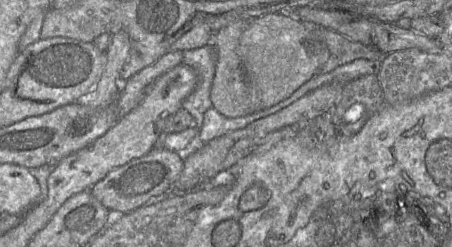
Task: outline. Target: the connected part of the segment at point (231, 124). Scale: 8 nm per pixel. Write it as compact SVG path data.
M211 107L205 112L203 125L200 132L191 142L191 146L197 149L201 148L205 143L212 139L218 138L227 133L245 128L252 122L266 118L276 113L276 107L270 107L265 110L255 112L253 114L238 117L228 118L220 114L215 108Z

